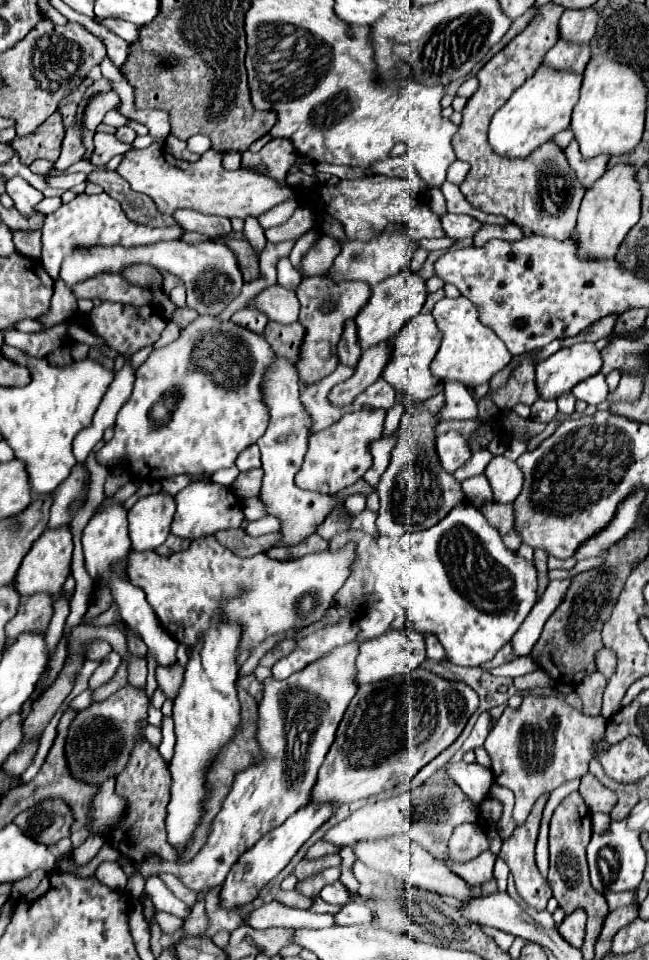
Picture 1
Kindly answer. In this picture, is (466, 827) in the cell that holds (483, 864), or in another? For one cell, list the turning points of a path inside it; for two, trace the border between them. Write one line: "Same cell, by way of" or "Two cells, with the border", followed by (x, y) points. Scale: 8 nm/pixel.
Two cells, with the border (447, 862), (469, 862), (469, 860), (475, 859), (477, 856), (479, 856), (479, 854), (482, 854), (483, 852), (489, 850)

